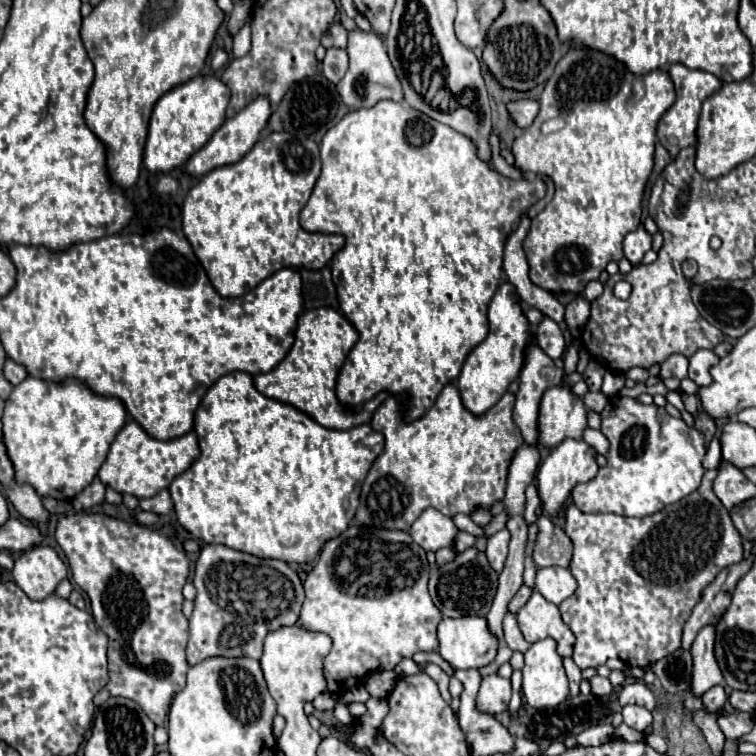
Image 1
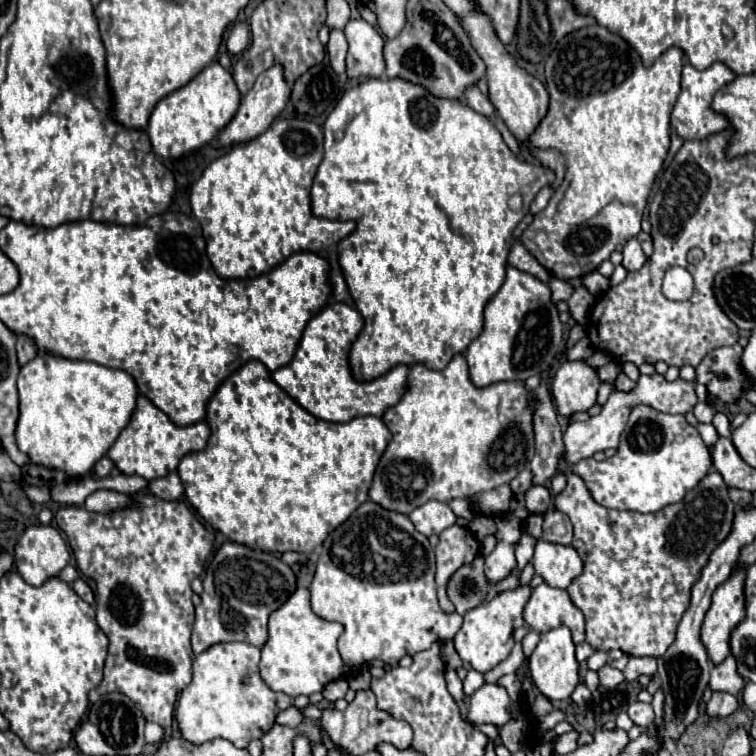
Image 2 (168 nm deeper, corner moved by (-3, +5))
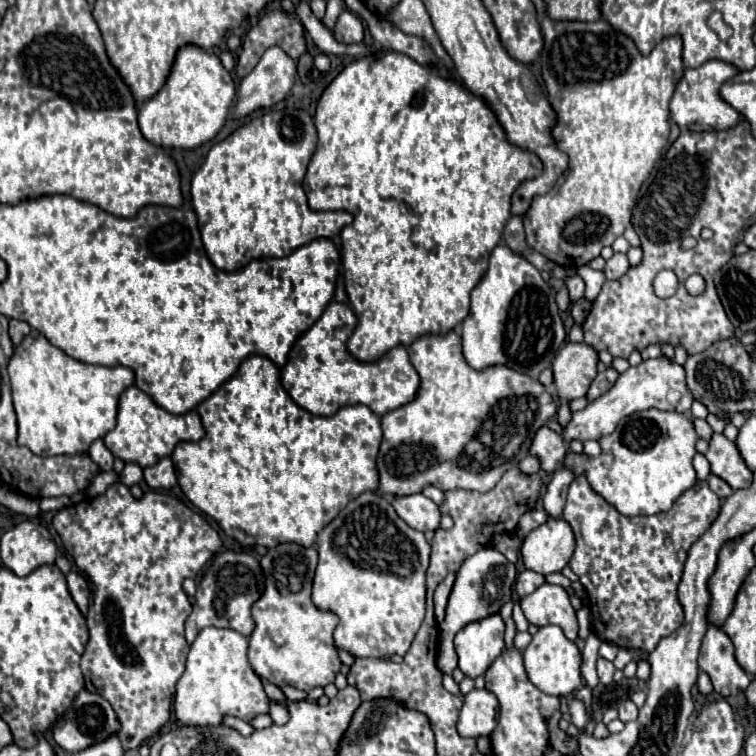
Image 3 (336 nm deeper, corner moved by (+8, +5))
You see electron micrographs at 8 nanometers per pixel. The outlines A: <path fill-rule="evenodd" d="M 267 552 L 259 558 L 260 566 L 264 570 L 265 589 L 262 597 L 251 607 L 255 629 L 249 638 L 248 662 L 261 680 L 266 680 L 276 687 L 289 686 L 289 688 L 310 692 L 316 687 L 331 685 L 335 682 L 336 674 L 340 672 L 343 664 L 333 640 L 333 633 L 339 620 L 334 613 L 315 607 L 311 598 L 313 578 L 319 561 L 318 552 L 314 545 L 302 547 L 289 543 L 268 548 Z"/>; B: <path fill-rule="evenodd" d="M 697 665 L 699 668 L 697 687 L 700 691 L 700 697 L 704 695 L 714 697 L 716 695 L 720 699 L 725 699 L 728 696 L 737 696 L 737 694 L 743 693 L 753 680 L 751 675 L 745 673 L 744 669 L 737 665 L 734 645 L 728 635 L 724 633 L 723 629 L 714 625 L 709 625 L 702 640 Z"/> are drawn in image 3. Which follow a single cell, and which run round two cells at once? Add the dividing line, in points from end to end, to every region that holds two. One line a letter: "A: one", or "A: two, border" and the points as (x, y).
A: one
B: two, border (699, 672), (702, 671), (709, 678), (714, 694)

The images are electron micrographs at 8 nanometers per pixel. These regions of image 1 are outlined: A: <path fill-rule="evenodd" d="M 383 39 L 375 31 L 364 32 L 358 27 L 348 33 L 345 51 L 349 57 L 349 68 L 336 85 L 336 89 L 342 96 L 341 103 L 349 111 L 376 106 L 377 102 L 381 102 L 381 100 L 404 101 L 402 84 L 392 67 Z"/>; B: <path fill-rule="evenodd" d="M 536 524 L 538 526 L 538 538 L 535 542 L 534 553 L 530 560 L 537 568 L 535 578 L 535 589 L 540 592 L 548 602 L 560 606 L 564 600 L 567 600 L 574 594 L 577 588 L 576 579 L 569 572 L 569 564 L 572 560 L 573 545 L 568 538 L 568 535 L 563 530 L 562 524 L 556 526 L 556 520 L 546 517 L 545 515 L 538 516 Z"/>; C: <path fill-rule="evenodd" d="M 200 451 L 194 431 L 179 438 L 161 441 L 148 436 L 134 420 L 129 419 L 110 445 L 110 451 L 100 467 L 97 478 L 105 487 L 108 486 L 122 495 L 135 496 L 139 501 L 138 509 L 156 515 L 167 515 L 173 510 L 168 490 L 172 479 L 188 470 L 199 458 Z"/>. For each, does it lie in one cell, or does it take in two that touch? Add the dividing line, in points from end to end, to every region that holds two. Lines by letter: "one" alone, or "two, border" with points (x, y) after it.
A: one
B: two, border (538, 567), (558, 565), (568, 569)
C: two, border (167, 489), (161, 489), (150, 497), (142, 497), (138, 500)

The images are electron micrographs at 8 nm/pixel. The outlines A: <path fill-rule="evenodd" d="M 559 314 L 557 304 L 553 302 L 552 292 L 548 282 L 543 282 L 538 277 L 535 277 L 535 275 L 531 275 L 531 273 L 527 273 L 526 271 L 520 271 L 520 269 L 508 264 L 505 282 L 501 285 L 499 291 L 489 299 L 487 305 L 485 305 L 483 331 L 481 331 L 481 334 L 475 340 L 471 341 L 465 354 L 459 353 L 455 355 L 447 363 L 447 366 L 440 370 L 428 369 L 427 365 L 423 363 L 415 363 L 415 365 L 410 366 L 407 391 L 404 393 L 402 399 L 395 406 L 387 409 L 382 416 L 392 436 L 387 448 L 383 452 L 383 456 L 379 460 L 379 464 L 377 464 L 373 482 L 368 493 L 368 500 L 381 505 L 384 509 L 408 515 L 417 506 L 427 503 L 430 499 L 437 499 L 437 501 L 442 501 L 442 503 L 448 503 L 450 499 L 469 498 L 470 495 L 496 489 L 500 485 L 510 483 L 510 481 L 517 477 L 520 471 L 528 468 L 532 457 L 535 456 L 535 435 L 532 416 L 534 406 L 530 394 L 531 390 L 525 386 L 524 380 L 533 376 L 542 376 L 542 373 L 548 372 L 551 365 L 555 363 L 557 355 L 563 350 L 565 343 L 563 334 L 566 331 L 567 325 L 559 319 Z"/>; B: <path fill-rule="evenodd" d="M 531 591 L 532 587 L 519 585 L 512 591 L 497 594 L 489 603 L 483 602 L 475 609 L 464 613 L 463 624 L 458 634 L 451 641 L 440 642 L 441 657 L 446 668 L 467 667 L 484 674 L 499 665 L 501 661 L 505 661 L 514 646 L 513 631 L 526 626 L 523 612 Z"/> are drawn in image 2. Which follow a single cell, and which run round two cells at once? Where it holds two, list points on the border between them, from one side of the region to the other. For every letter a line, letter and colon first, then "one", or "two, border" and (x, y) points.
A: two, border (465, 354), (470, 379), (478, 386), (499, 380), (523, 380)
B: two, border (453, 640), (454, 649), (466, 666)

